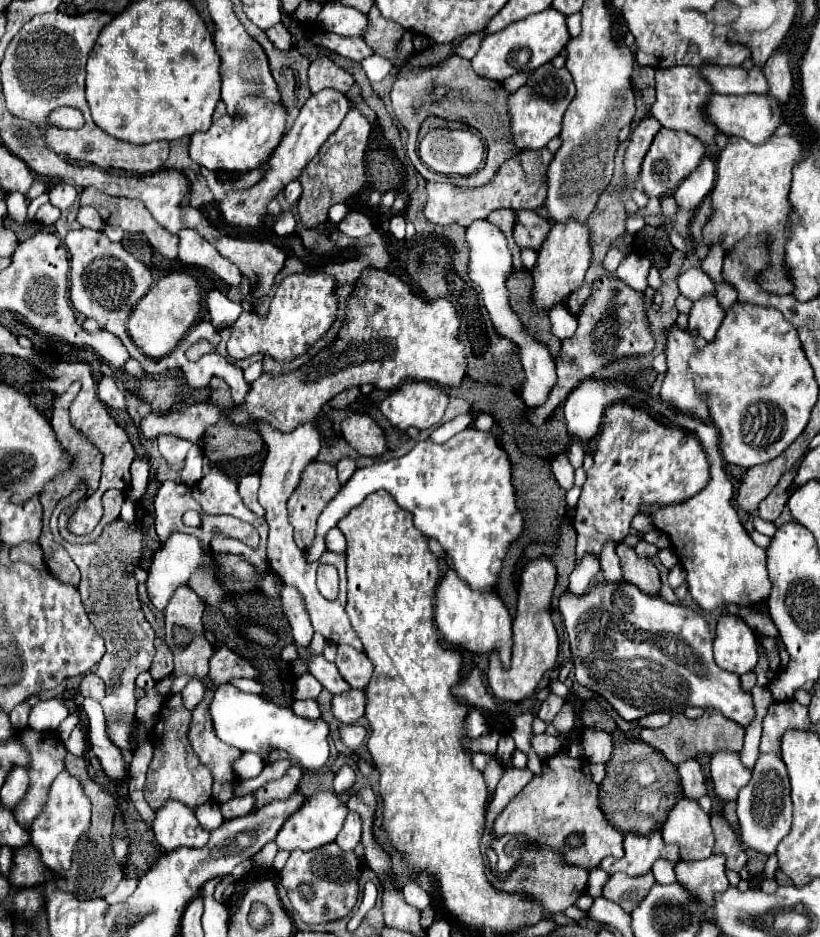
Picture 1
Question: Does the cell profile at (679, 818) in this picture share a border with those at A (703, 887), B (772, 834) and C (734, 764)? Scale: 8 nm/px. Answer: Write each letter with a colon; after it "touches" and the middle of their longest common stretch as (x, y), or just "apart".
A: touches (697, 860)
B: apart
C: apart

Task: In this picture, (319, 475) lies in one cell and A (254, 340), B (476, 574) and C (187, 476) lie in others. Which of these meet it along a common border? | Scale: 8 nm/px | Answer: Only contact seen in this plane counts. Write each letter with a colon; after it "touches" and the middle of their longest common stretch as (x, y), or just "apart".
A: apart
B: touches (318, 516)
C: apart

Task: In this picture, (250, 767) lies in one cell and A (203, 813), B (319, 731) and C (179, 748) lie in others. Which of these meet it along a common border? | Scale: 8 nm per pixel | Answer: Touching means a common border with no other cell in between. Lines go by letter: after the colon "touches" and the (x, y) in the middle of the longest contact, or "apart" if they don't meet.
A: apart
B: touches (257, 754)
C: apart

